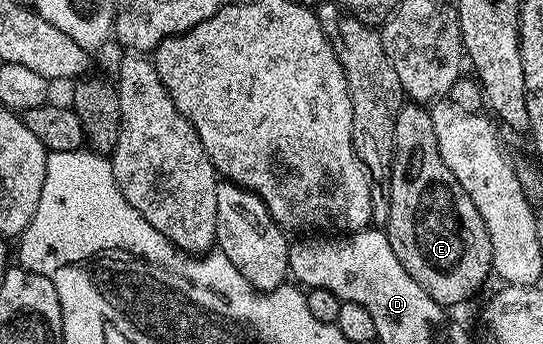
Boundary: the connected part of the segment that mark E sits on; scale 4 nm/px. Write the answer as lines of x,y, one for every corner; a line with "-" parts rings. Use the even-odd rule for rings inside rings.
405,103
398,111
398,123
394,131
396,150
392,156
390,175
390,219
386,232
398,263
406,267
407,273
439,305
451,307
468,301
484,285
484,280
492,273
492,248
486,223
478,215
478,207
470,203
470,195
462,191
462,183
454,179
454,171
442,163
438,151
438,139
434,135
432,114
423,104

